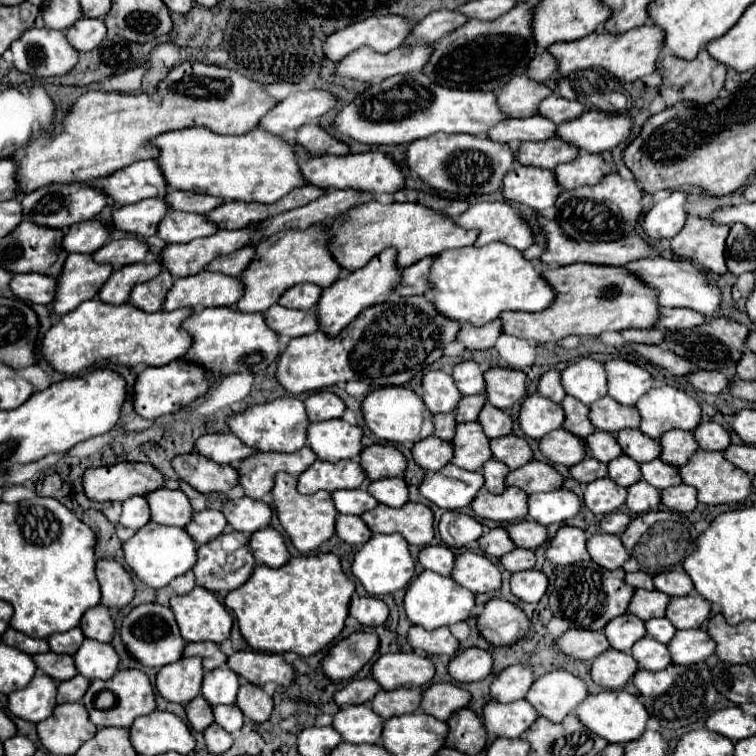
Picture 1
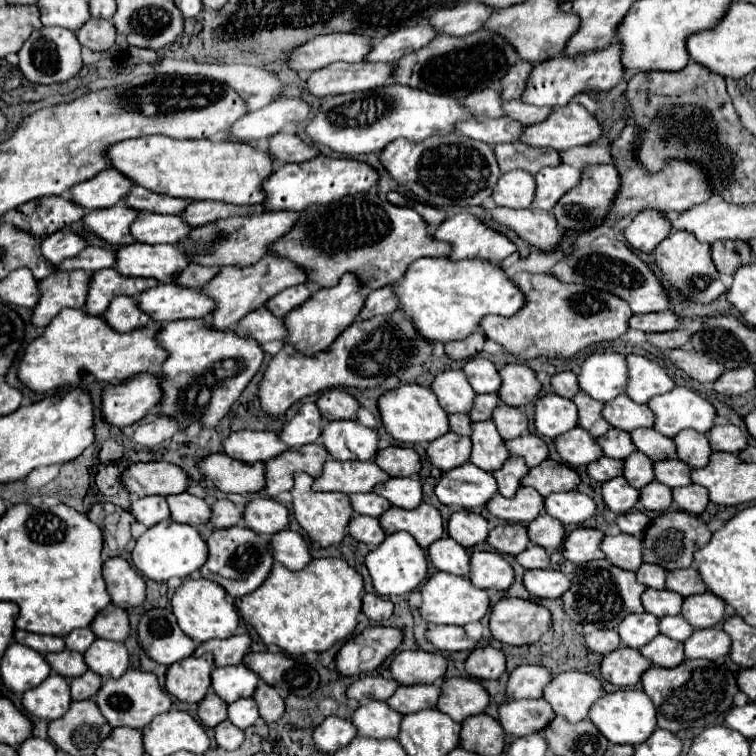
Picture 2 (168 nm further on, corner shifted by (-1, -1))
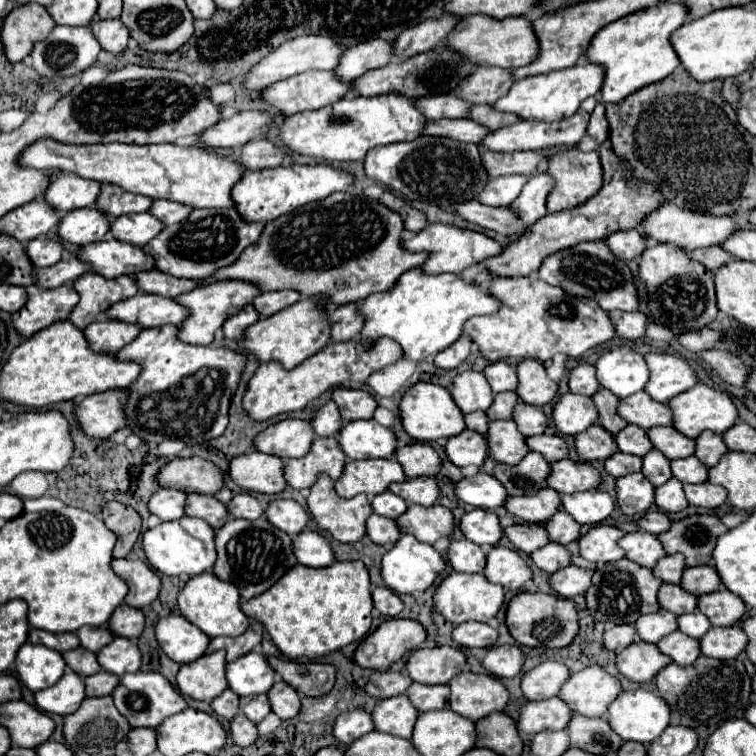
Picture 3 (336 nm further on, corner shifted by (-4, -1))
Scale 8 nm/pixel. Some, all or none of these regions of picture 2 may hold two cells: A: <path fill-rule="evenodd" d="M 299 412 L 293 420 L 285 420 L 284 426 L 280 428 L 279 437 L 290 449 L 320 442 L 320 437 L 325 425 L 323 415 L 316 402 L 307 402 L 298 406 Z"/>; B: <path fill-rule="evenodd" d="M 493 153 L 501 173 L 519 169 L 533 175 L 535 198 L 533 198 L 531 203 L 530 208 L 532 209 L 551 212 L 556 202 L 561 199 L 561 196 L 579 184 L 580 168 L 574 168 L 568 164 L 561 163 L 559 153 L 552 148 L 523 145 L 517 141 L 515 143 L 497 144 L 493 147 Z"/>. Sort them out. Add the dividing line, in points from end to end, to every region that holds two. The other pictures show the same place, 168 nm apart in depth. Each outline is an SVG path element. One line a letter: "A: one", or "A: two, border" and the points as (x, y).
A: one
B: two, border (560, 163), (542, 167), (533, 175)

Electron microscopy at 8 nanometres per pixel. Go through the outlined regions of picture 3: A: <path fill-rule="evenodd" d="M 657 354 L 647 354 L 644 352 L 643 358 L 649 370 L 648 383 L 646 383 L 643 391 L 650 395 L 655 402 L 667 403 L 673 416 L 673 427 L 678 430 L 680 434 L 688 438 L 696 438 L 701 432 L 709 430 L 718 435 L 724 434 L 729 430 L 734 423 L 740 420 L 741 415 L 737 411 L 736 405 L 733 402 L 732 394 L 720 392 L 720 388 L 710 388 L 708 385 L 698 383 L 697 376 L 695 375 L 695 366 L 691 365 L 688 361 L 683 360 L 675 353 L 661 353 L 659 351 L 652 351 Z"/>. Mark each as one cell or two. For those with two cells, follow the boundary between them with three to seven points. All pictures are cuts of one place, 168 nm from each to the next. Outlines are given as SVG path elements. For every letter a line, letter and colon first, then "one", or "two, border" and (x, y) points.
A: two, border (697, 383), (674, 395), (666, 402)

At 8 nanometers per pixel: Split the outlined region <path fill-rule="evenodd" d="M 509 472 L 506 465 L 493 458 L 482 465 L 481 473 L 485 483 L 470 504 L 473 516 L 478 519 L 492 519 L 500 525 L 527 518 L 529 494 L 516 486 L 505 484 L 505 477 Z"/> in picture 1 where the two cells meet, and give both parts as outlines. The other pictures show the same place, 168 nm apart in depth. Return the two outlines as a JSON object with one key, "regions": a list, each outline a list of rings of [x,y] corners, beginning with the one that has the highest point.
{"regions":[[[[490,458],[482,465],[481,473],[484,477],[484,488],[490,493],[500,494],[504,492],[507,485],[505,484],[505,477],[508,476],[510,469],[506,465]]],[[[483,486],[478,490],[470,507],[473,516],[478,519],[492,519],[505,525],[527,518],[527,497],[529,494],[516,486],[507,486],[500,494],[490,493]]]]}

